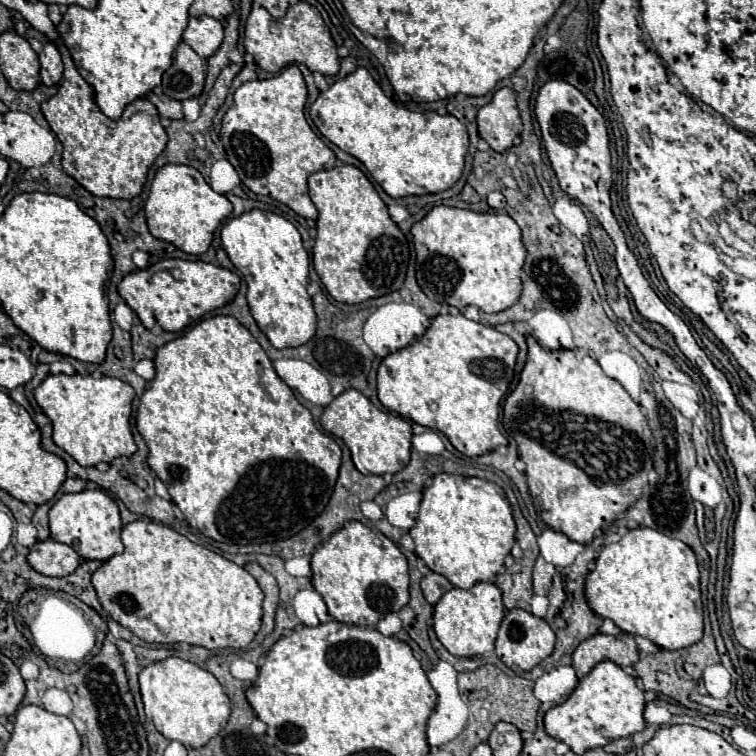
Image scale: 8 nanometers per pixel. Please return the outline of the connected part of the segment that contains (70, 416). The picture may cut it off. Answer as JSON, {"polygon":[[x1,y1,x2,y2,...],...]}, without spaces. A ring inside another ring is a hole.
{"polygon":[[48,374,42,384,34,390,34,398,44,414,52,420,54,426,54,442,64,448,80,466,96,466,100,462,112,462,118,456,132,456,136,452,136,444,130,428,132,400,134,388,112,376,80,376,80,374]]}

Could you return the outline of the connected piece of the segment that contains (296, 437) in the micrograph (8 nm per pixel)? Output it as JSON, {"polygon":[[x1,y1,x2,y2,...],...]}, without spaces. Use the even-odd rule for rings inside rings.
{"polygon":[[214,316,196,322,184,336,164,344,154,358,156,364,156,376,146,388,146,392,140,398,138,412,136,412,136,428,142,434,144,442,150,448,148,454,148,466,156,472,156,476,164,482,168,488,172,500,182,510,188,524,208,538,214,538,218,542,230,542,230,544,264,544,264,542,276,542,292,538,294,534,302,532,316,516,320,516,330,500,330,494,334,490,338,468,342,462,342,450,340,446,324,432,320,432,312,420,312,414,308,408,304,408,294,392,280,380,276,370,272,370,272,362,262,350,262,346,256,342,256,338,232,316]]}

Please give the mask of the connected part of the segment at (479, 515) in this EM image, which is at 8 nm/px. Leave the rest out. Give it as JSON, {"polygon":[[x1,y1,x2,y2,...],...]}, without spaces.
{"polygon":[[436,474,422,494,420,514,410,536,416,544,416,554,432,572,446,576,456,588,468,590,500,572,504,558,512,550,514,532,512,510,500,486,482,478]]}

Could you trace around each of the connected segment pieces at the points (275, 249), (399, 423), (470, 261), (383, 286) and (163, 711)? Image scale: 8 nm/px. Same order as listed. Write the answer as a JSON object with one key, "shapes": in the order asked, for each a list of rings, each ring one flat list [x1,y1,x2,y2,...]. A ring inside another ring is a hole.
{"shapes":[[[254,208,230,218,222,226,222,246,232,264,244,274,248,284,248,306,272,346,296,348,306,344,316,332,316,314,308,294,310,258,304,250,300,232,286,218]],[[344,390,344,394,336,396,326,408,320,418,320,424,326,432,344,440,344,444,352,452,352,460,362,474,396,474,402,470,410,460,410,440,412,440,412,426,406,418,384,412,376,408,362,392,358,390]],[[448,206,432,208,420,222,412,226,414,246,416,246,416,276,420,288,428,298,456,306,458,310,474,304,482,312,496,314,518,302,522,280,520,272,526,260,526,248,522,244,522,234,518,224,508,214,496,212,472,212]],[[340,164,332,170,312,174,308,178,308,188,310,198,318,208,318,236,312,248,312,264,330,296,344,304,360,304,364,300,398,290,406,278,410,246,398,224,392,222,386,204,378,196,372,182,366,178,366,174,356,166]],[[166,658,146,666,140,672,140,690,146,718,160,734,186,748,206,746,230,718,230,700,220,682,208,670,182,658]]]}

